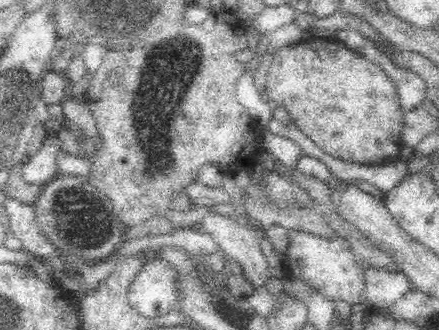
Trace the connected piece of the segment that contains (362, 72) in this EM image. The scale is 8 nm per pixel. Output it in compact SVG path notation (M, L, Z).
M305 37L298 43L278 49L267 71L264 92L271 104L286 107L293 115L298 115L302 132L333 157L371 165L385 162L400 143L404 115L393 82L378 65L366 60L359 52L343 47L343 43Z

